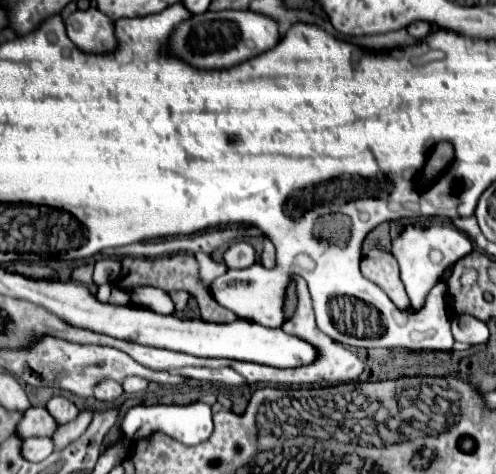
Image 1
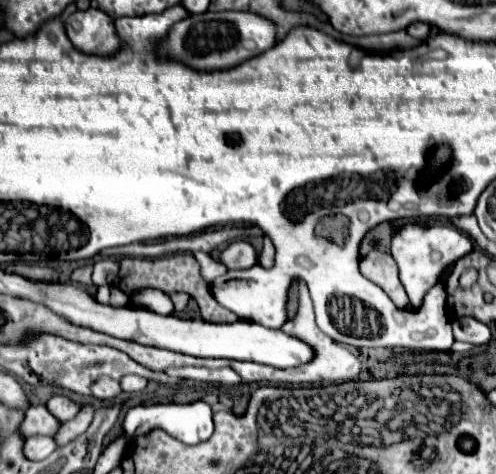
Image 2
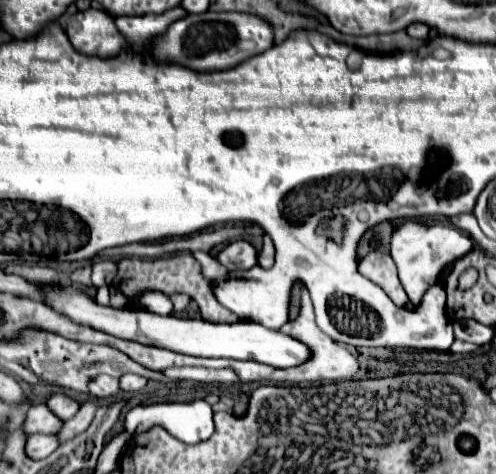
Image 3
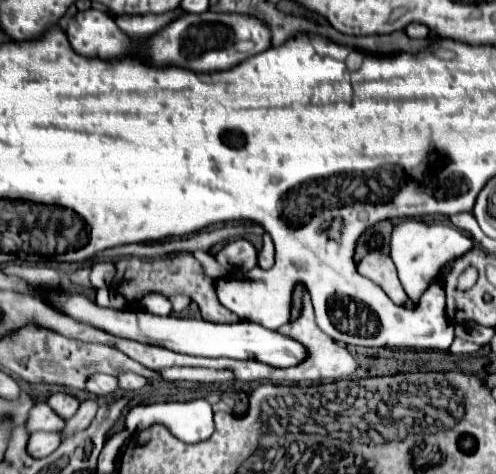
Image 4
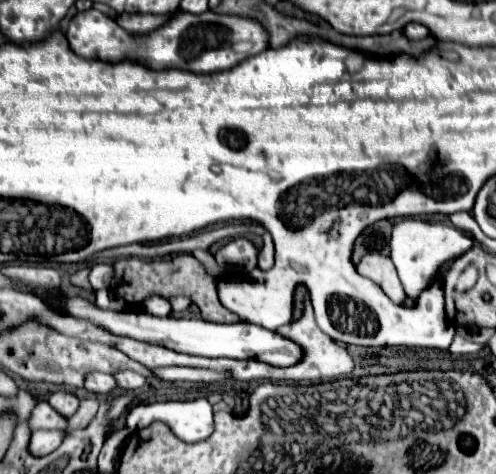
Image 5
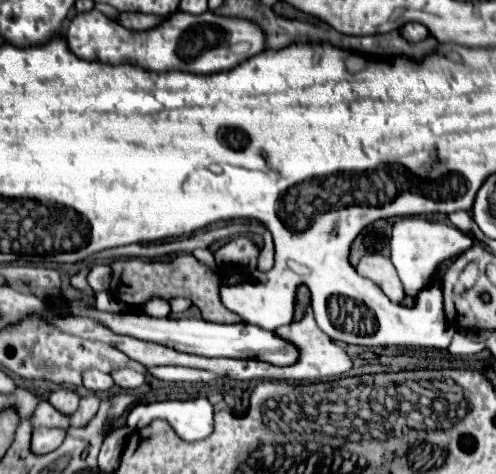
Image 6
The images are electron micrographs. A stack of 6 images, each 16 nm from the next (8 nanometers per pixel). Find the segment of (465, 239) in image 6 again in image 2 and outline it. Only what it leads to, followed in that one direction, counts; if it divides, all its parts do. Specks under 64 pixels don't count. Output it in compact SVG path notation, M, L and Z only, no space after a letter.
M402 224L398 226L398 230L392 236L392 258L398 264L400 280L404 284L404 290L412 306L420 308L424 294L438 282L442 272L450 264L454 264L460 256L466 256L472 248L474 248L472 238L454 226L444 226L444 224L434 224L434 226Z

